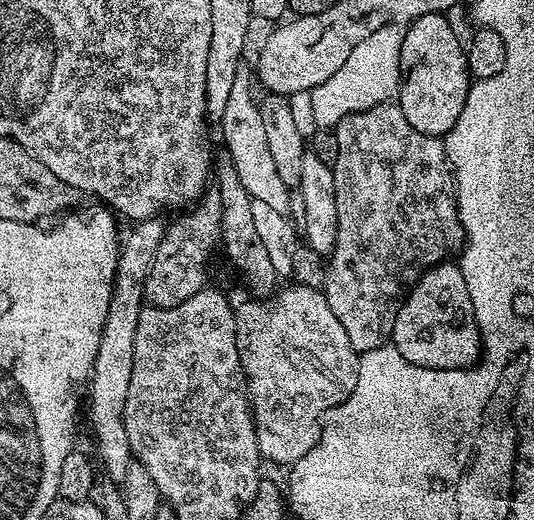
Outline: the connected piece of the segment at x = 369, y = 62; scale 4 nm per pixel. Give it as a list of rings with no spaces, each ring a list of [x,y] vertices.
[[[392,22],[373,30],[365,42],[353,46],[353,54],[345,58],[341,70],[321,86],[311,89],[311,116],[320,129],[334,129],[349,114],[369,110],[378,104],[394,101],[399,95],[399,63],[404,29]]]

